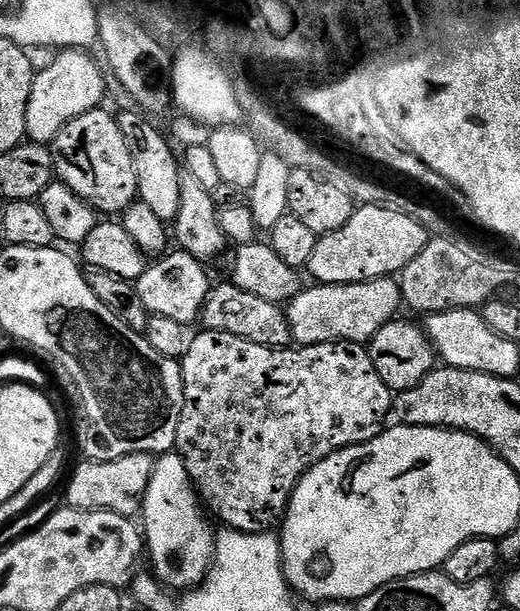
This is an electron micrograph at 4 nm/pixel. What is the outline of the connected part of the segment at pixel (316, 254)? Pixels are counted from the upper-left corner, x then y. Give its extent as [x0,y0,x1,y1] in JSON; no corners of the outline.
[306,206,430,285]

